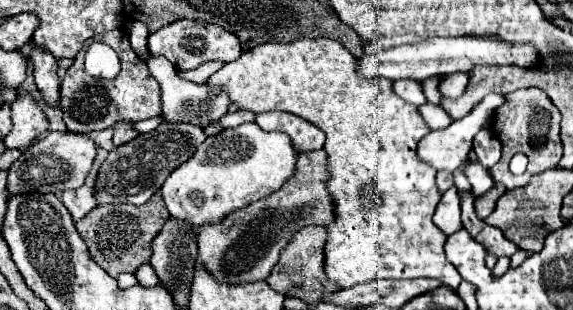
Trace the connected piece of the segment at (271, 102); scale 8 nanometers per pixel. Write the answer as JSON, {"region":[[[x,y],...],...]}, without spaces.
{"region":[[[302,38],[290,44],[268,42],[254,46],[236,62],[228,62],[222,70],[210,76],[208,84],[214,94],[218,90],[226,90],[240,110],[250,110],[254,114],[268,110],[290,112],[312,122],[326,134],[324,150],[328,152],[330,168],[328,192],[336,202],[336,222],[326,226],[328,242],[324,270],[330,280],[340,288],[354,288],[352,286],[378,280],[376,278],[426,278],[428,286],[422,286],[422,294],[442,284],[458,290],[462,278],[444,256],[446,236],[432,222],[432,214],[442,198],[434,182],[436,170],[418,160],[416,154],[418,142],[430,132],[430,128],[420,116],[418,106],[396,96],[390,78],[360,76],[358,58],[354,58],[338,40]]]}

